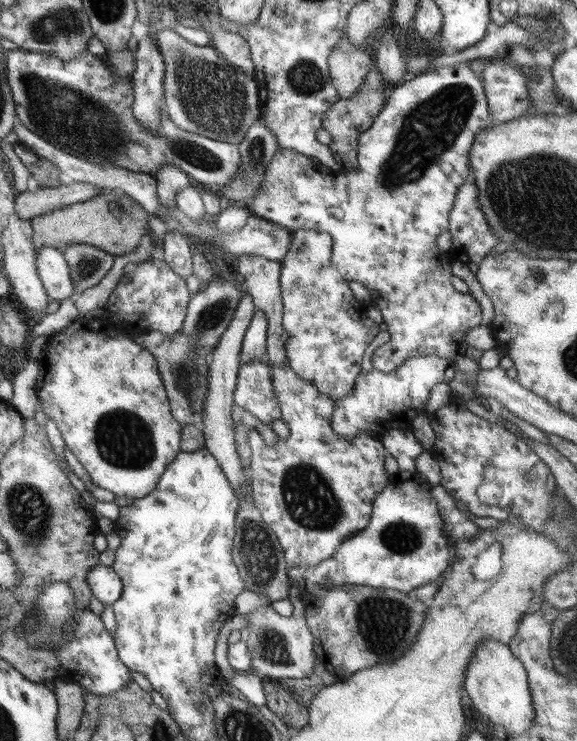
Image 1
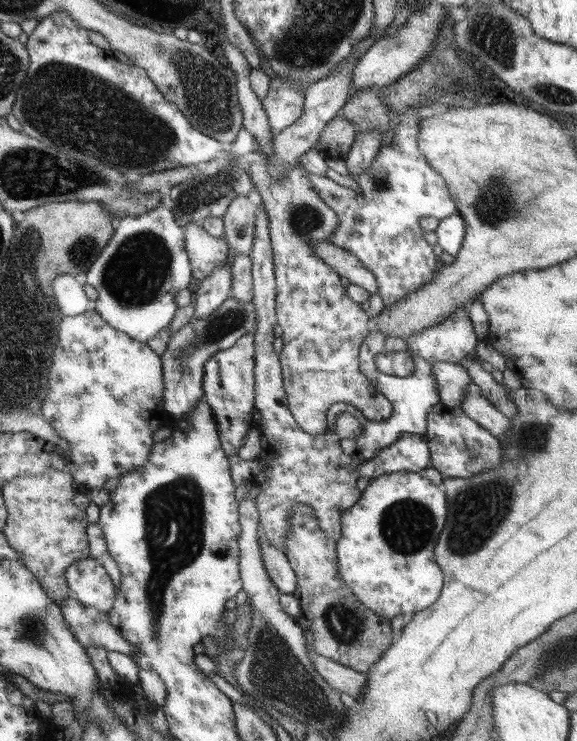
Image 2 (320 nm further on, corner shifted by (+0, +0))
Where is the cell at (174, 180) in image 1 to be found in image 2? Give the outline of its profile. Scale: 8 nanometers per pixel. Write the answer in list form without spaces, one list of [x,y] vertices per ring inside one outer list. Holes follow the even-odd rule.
[[[167,199],[160,200],[160,205],[150,213],[138,216],[120,217],[115,226],[115,234],[96,258],[91,269],[81,277],[83,282],[97,289],[95,311],[105,321],[120,332],[131,335],[138,342],[148,342],[158,336],[174,318],[177,292],[189,285],[194,285],[191,259],[186,249],[186,230],[175,219],[175,212]]]

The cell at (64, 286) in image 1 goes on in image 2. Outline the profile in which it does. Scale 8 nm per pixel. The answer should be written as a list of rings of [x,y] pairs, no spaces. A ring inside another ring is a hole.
[[[62,274],[53,281],[55,300],[64,316],[78,316],[89,310],[95,310],[96,302],[84,292],[81,277]]]

